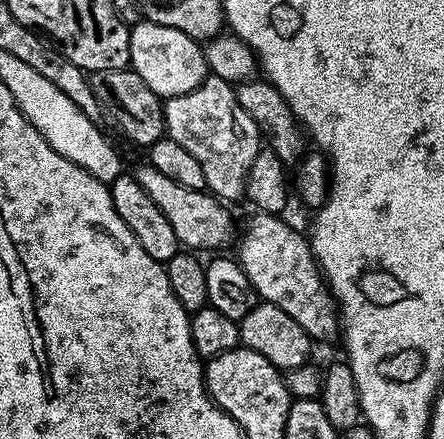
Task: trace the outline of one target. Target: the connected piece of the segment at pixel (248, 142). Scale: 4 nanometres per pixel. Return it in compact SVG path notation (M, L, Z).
M210 74L205 78L204 83L199 84L194 90L167 97L162 107L167 139L178 142L178 146L194 154L194 158L198 158L202 166L202 174L206 174L205 189L224 202L241 199L244 196L244 179L254 158L260 153L262 137L258 126L254 126L254 118L250 118L250 114L246 114L246 110L238 106L235 87L228 81Z

